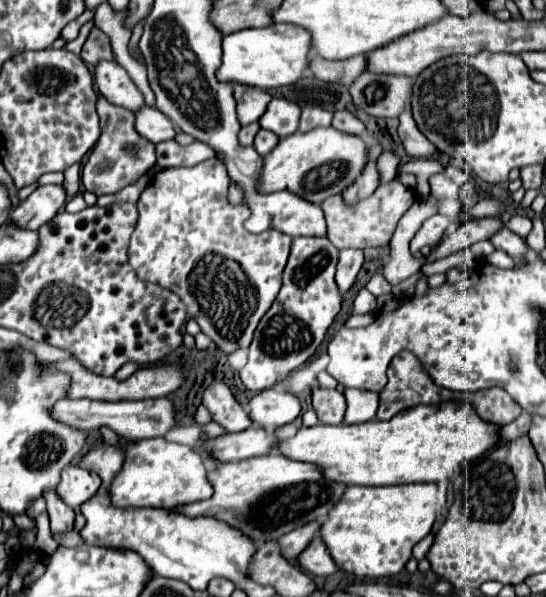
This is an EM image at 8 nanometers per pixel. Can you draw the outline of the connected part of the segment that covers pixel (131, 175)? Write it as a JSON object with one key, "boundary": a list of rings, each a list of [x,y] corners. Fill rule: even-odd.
{"boundary":[[[98,95],[96,111],[100,117],[102,133],[82,169],[82,183],[88,191],[96,195],[110,195],[122,191],[128,183],[134,183],[148,169],[152,169],[156,163],[156,153],[154,153],[154,145],[136,133],[134,113],[108,103],[102,95]]]}

